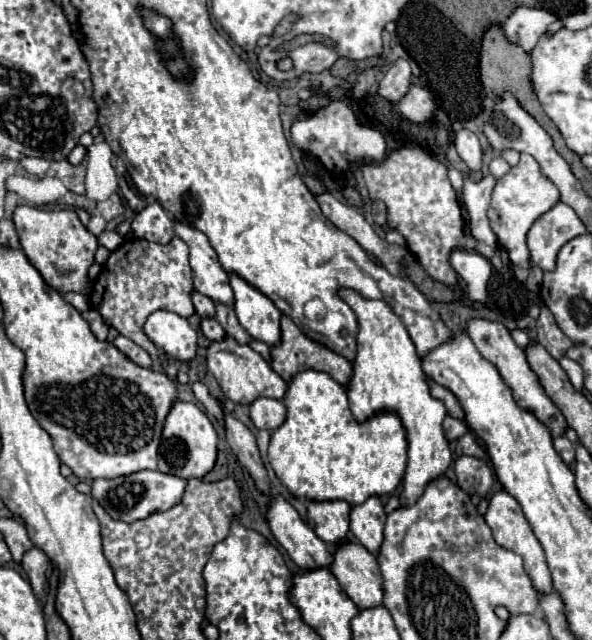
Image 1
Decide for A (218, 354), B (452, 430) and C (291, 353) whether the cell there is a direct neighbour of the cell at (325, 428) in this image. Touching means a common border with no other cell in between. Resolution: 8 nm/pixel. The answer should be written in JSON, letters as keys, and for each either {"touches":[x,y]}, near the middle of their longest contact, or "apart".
{"A":{"touches":[285,391]},"B":"apart","C":{"touches":[322,371]}}

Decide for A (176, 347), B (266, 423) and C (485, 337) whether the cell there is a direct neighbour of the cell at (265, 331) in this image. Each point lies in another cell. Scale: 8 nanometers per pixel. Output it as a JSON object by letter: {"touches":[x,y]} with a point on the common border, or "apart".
{"A":"apart","B":"apart","C":"apart"}

